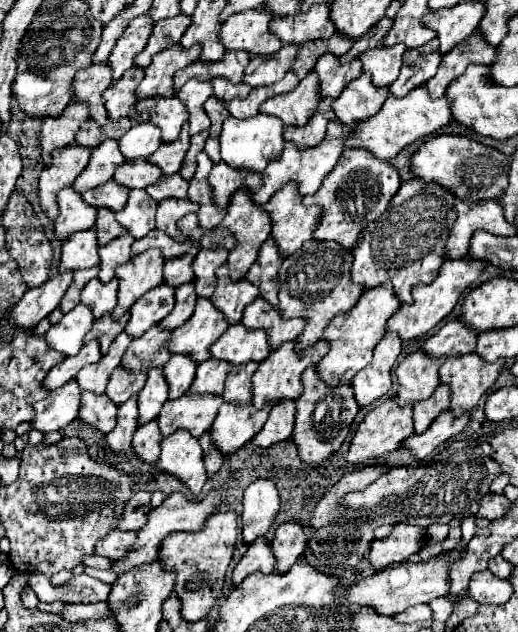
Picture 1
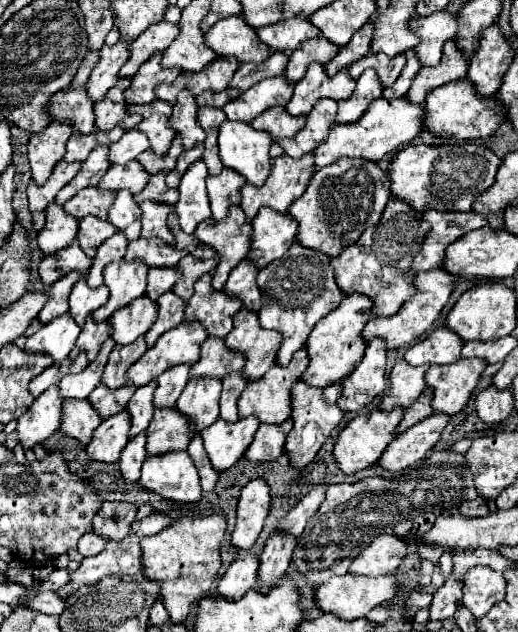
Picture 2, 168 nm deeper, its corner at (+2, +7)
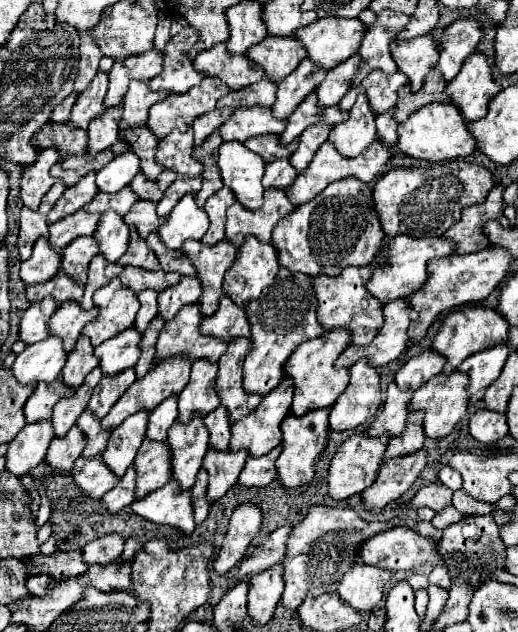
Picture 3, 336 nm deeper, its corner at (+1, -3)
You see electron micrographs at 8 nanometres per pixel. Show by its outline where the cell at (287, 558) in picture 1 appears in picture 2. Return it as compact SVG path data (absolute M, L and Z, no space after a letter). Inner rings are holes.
M273 533L267 543L263 553L259 555L261 567L259 567L259 583L255 585L263 593L267 593L277 581L287 573L291 555L297 547L297 539L289 537L289 533Z

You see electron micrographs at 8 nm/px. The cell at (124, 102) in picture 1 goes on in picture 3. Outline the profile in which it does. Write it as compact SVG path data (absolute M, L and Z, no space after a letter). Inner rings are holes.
M122 107L106 109L98 119L94 119L88 127L88 153L96 155L104 149L110 149L114 155L120 155L128 149L126 143L120 141L118 119L122 117Z

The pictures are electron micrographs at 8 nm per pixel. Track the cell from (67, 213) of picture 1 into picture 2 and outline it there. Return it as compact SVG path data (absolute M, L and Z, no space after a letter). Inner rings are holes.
M55 201L49 203L49 209L45 209L47 223L37 235L37 245L43 251L43 255L57 253L65 245L71 245L73 239L77 237L77 217L69 217L61 205Z

